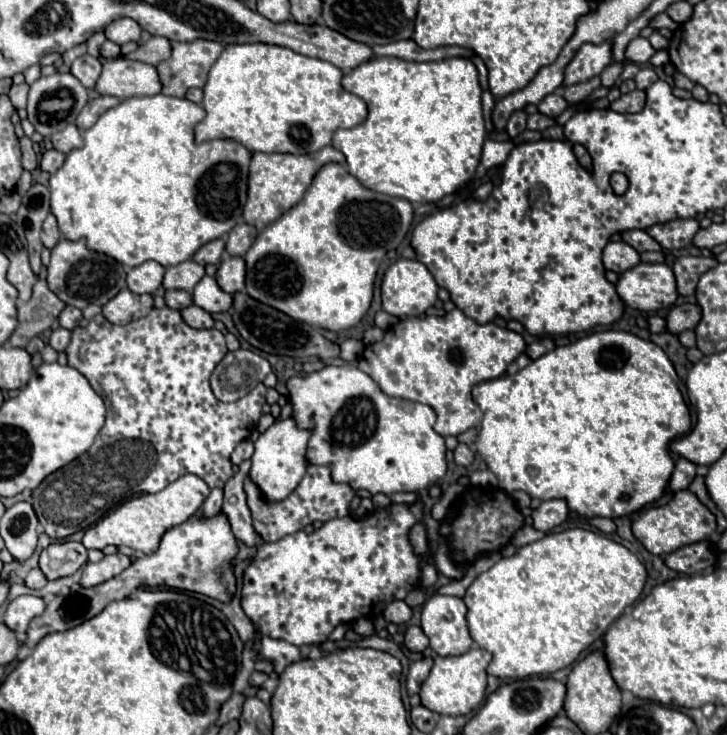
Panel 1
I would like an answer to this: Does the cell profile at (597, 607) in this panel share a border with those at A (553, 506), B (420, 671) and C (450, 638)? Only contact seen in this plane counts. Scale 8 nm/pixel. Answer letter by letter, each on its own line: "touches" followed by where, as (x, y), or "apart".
A: touches (555, 530)
B: apart
C: touches (466, 622)

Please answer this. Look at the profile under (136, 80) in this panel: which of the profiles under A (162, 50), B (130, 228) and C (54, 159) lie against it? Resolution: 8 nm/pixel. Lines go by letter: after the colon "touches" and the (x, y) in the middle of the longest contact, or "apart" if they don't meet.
A: touches (145, 62)
B: touches (141, 96)
C: apart

